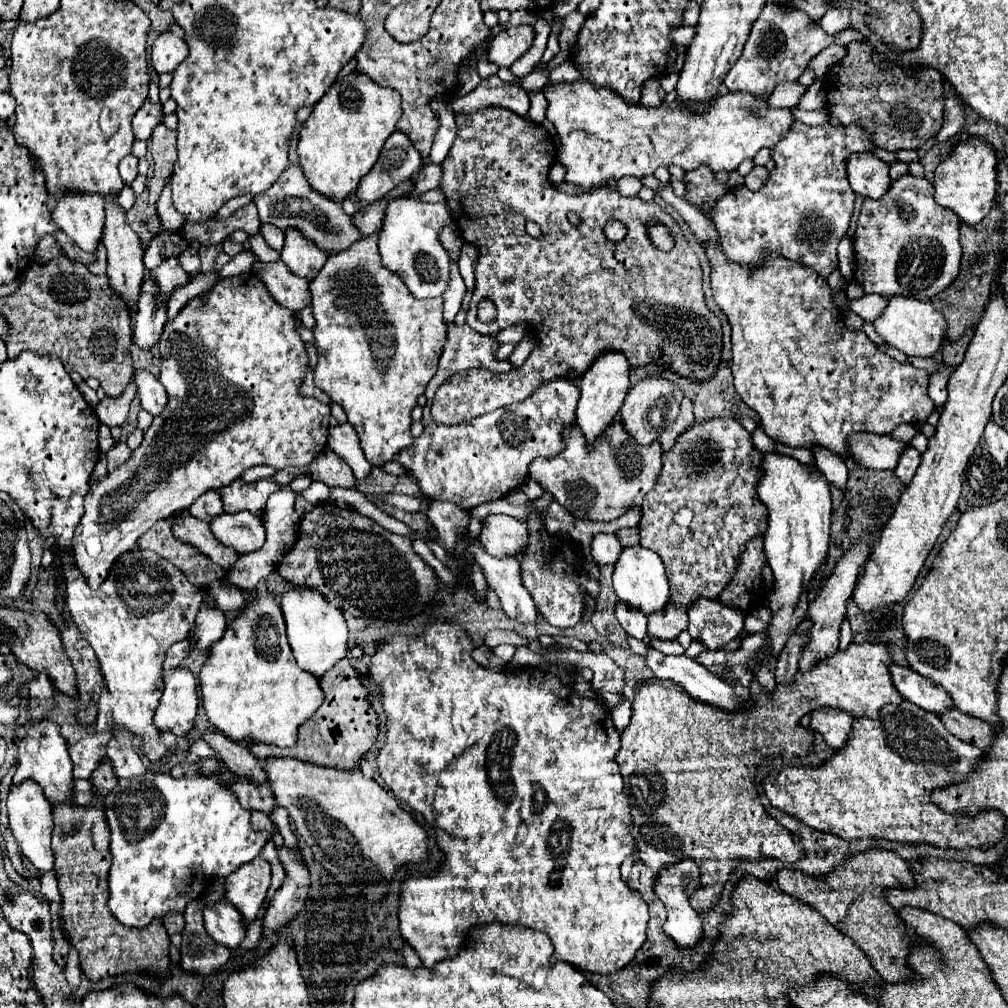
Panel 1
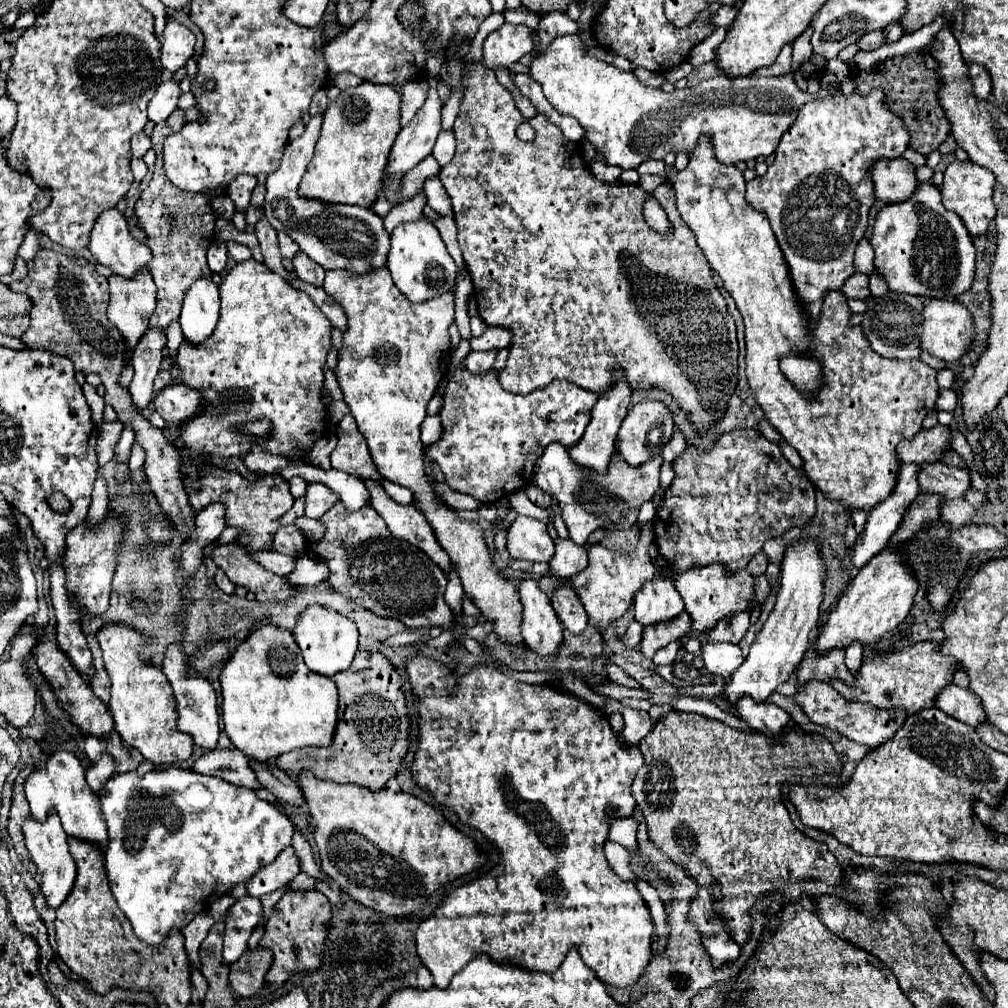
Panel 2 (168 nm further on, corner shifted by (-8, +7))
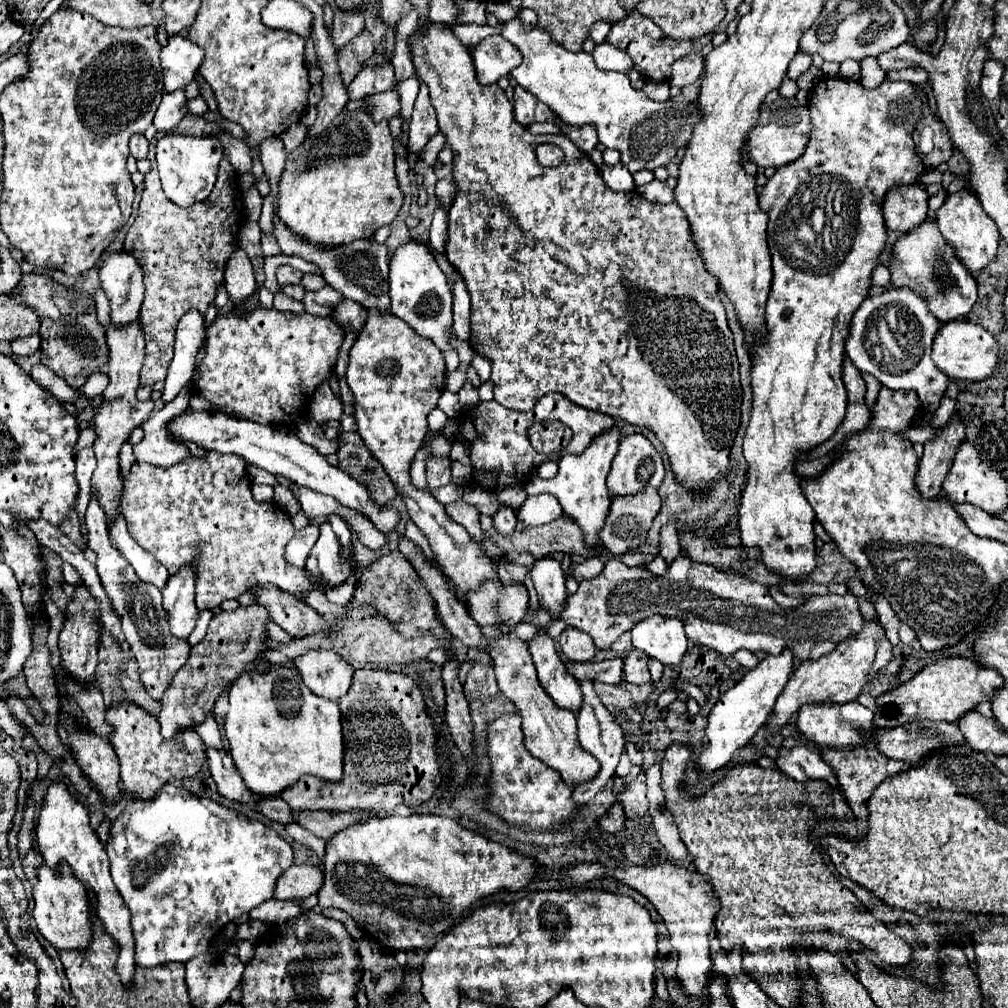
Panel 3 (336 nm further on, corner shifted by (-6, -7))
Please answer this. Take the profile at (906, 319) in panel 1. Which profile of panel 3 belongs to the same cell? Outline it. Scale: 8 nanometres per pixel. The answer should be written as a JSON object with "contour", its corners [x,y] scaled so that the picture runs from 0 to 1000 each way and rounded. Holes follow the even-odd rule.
{"contour":[[[943,317],[936,321],[926,337],[926,347],[924,347],[924,357],[928,359],[930,365],[934,365],[936,371],[939,371],[945,377],[975,377],[979,375],[987,361],[989,361],[989,339],[987,335],[969,321],[963,321],[959,317]]]}

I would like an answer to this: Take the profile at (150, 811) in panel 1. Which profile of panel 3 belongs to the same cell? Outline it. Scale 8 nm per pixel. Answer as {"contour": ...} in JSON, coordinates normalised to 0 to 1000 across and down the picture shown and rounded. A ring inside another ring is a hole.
{"contour":[[[164,778],[156,790],[150,792],[150,794],[134,792],[134,794],[130,794],[128,802],[124,804],[124,808],[132,808],[136,802],[142,804],[146,800],[148,800],[148,817],[166,819],[164,827],[162,829],[148,829],[148,833],[144,833],[142,829],[140,831],[138,829],[130,829],[130,831],[126,831],[126,841],[124,841],[122,847],[116,847],[114,841],[112,841],[112,835],[108,835],[106,837],[106,847],[108,847],[108,853],[110,853],[110,869],[112,869],[112,875],[114,875],[116,883],[118,883],[118,887],[120,887],[120,891],[124,893],[124,899],[130,905],[130,921],[132,921],[132,931],[134,931],[134,954],[138,958],[150,960],[150,958],[156,958],[156,956],[162,956],[162,954],[168,954],[168,952],[186,954],[191,948],[203,946],[205,944],[205,938],[209,937],[209,933],[213,933],[217,929],[217,925],[221,923],[223,917],[227,917],[229,913],[237,911],[239,907],[245,907],[249,901],[257,899],[259,895],[263,895],[263,893],[267,893],[271,889],[273,873],[279,869],[279,865],[283,865],[291,857],[291,843],[289,843],[289,839],[269,819],[265,819],[265,817],[261,817],[257,813],[249,813],[243,808],[233,806],[229,802],[223,802],[223,800],[215,798],[213,794],[209,794],[205,790],[193,790],[193,788],[189,788],[182,780]]]}

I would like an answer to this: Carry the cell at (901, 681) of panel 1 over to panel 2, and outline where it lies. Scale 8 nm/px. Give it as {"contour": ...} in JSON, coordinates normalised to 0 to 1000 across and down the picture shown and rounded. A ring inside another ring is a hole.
{"contour":[[[947,679],[939,681],[932,692],[930,702],[934,702],[938,708],[945,710],[947,714],[959,718],[959,720],[971,720],[971,716],[979,716],[979,708],[975,704],[975,698],[967,687],[961,683],[951,683]]]}

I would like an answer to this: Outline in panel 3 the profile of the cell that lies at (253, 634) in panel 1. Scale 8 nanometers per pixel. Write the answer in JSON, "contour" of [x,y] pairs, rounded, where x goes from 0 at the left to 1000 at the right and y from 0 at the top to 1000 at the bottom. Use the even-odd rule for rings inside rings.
{"contour":[[[269,661],[265,667],[241,667],[227,685],[229,702],[223,712],[223,728],[227,734],[229,752],[239,766],[245,782],[257,790],[275,790],[279,784],[295,776],[301,768],[311,768],[314,772],[334,776],[340,766],[340,728],[338,728],[338,708],[330,694],[322,694],[307,683],[303,683],[299,671],[291,663]]]}

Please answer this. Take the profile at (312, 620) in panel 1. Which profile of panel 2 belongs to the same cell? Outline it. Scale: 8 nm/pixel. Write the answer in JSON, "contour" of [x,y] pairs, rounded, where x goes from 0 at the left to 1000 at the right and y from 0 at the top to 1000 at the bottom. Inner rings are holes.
{"contour":[[[307,601],[293,621],[293,637],[299,643],[301,655],[307,665],[318,669],[318,671],[332,671],[338,665],[344,665],[352,653],[354,647],[354,623],[352,617],[338,611],[336,607],[320,601]]]}

